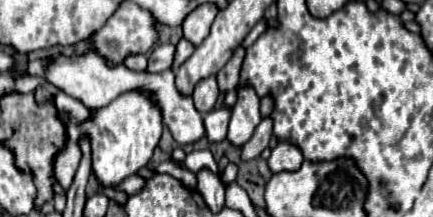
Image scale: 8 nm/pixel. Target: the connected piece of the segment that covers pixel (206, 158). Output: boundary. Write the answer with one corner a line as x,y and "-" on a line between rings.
191,152
191,154
187,154
187,158
185,158
183,164
191,172
199,172
203,168
207,168
211,172
217,172
217,164
215,164
211,152

